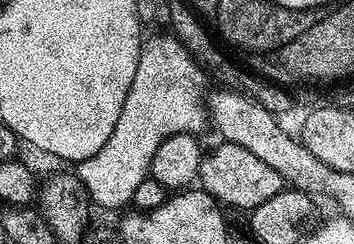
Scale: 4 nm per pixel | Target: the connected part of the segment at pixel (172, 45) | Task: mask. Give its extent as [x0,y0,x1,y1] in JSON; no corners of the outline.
[76,37,207,210]

